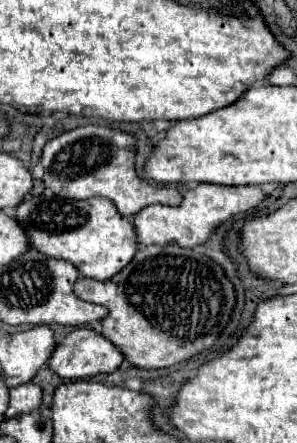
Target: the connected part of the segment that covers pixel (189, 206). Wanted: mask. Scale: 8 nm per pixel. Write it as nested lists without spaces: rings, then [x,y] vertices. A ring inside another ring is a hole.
[[[200,183],[196,189],[188,189],[178,207],[170,205],[150,205],[140,211],[132,223],[138,233],[138,245],[178,245],[178,247],[196,247],[204,245],[210,235],[236,213],[244,213],[262,203],[266,193],[258,185],[242,187],[224,187],[212,183]]]

